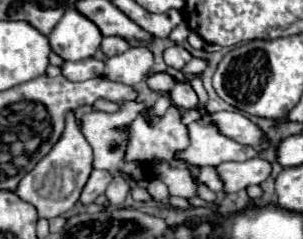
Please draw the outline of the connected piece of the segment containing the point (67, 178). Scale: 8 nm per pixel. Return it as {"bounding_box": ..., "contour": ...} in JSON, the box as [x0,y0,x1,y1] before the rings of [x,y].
{"bounding_box":[17,113,93,219],"contour":[[[67,113],[67,127],[61,135],[61,139],[55,143],[55,147],[33,167],[33,171],[29,171],[19,187],[17,187],[17,195],[31,203],[37,211],[39,217],[51,219],[51,217],[59,217],[67,211],[73,209],[73,205],[79,201],[81,191],[89,179],[93,171],[93,149],[87,143],[87,139],[83,137],[83,133],[79,131],[77,123],[75,123],[75,115]]]}

